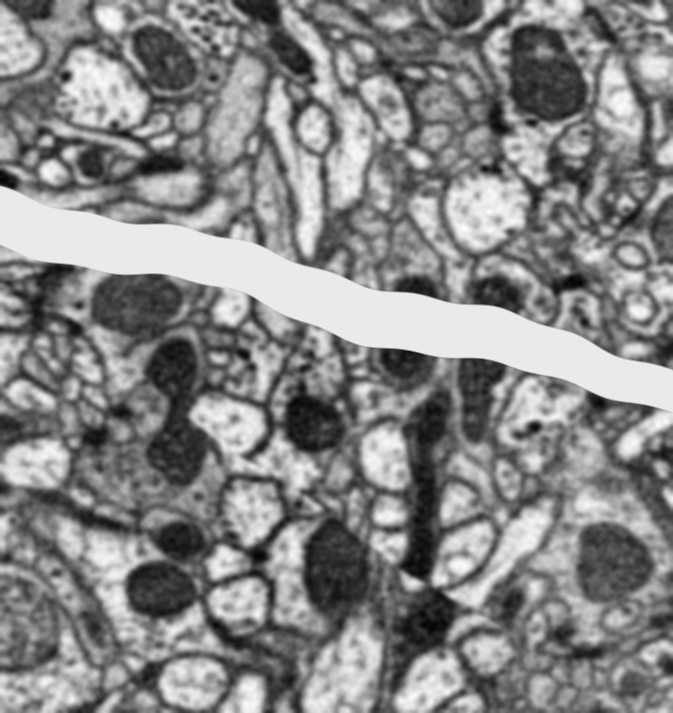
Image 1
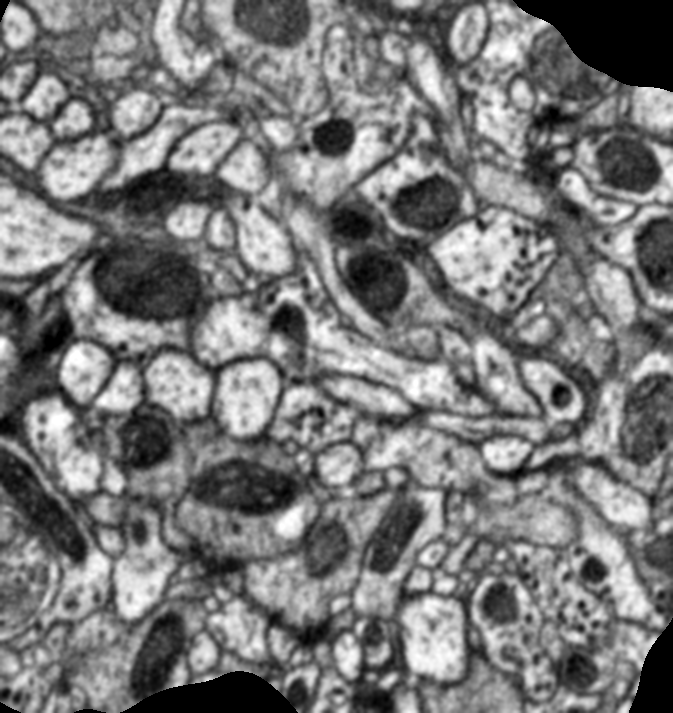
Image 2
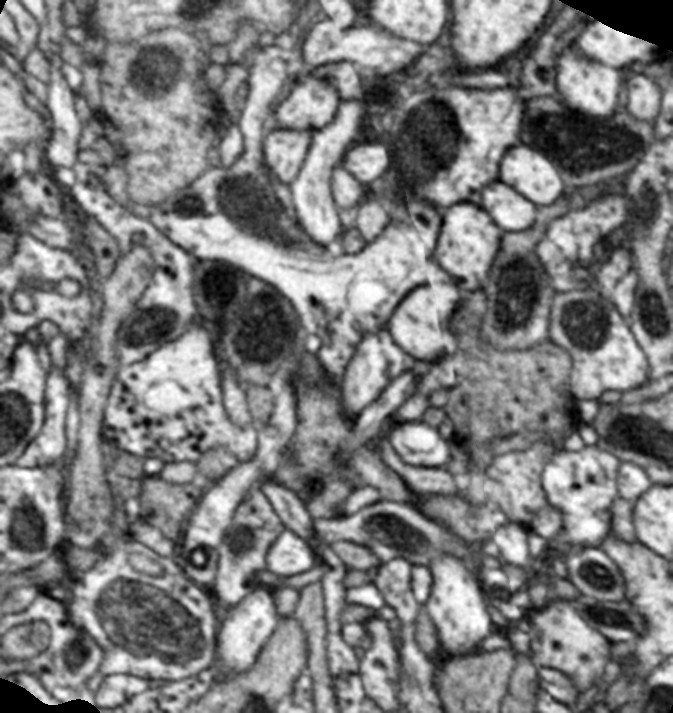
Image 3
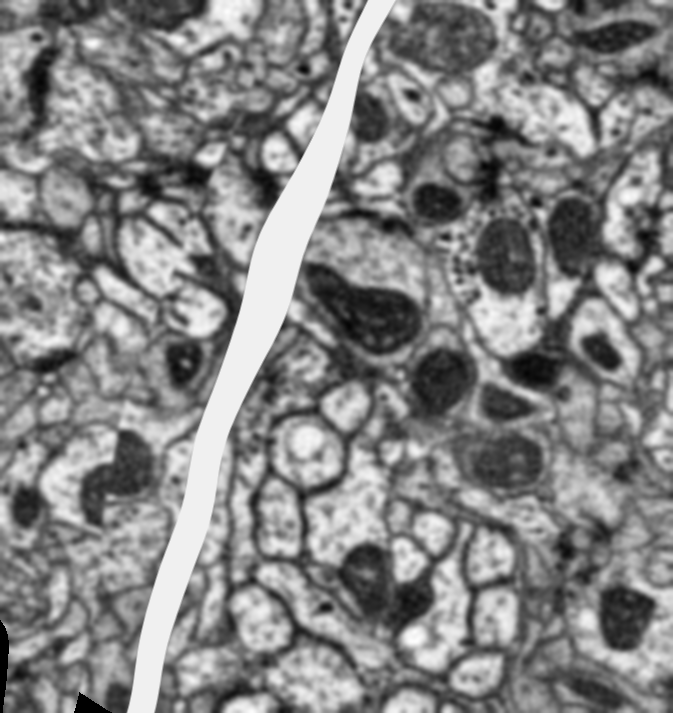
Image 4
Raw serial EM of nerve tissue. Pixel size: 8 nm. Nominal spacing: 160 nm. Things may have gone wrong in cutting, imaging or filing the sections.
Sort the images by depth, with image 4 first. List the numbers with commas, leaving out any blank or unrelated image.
4, 3, 2, 1

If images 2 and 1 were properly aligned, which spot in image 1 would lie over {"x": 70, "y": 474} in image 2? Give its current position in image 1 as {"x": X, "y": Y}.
{"x": 131, "y": 592}

